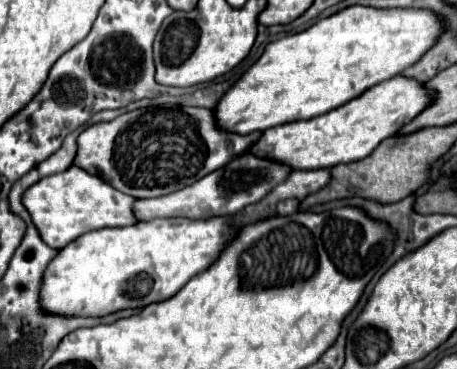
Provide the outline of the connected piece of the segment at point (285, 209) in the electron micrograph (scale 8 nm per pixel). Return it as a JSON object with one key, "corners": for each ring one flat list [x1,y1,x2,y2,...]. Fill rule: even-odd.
{"corners":[[284,199,280,203,276,203,276,217,286,217,298,211,298,201,296,199]]}

